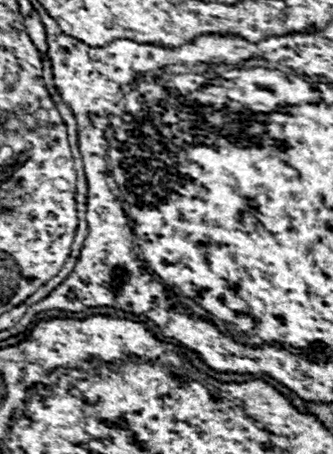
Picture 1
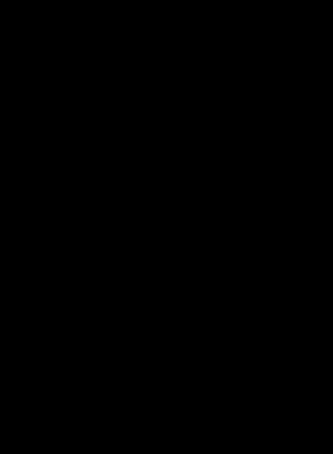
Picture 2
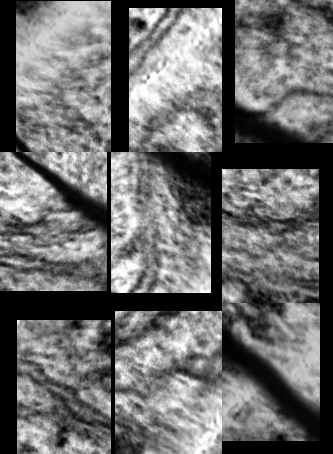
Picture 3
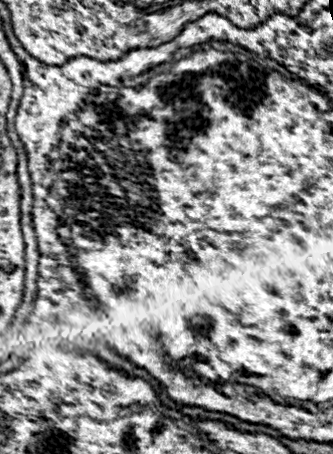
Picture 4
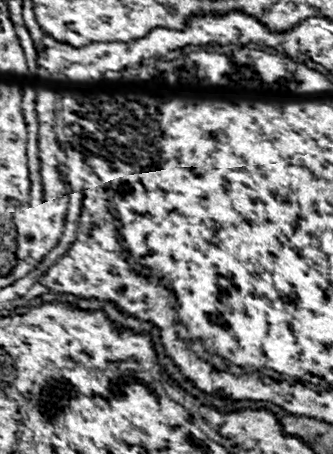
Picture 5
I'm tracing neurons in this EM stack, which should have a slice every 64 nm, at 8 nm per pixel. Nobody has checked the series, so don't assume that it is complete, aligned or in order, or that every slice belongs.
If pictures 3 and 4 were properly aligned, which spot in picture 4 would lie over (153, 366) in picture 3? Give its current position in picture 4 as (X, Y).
(265, 11)

